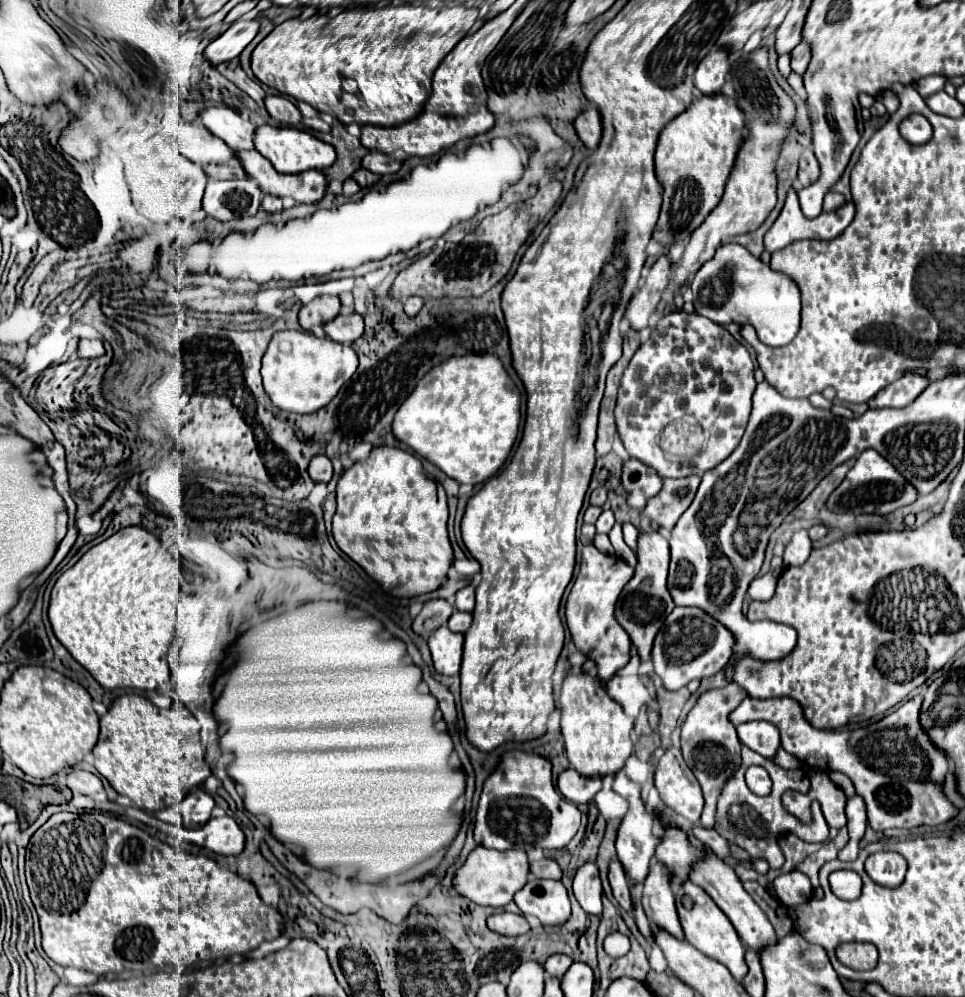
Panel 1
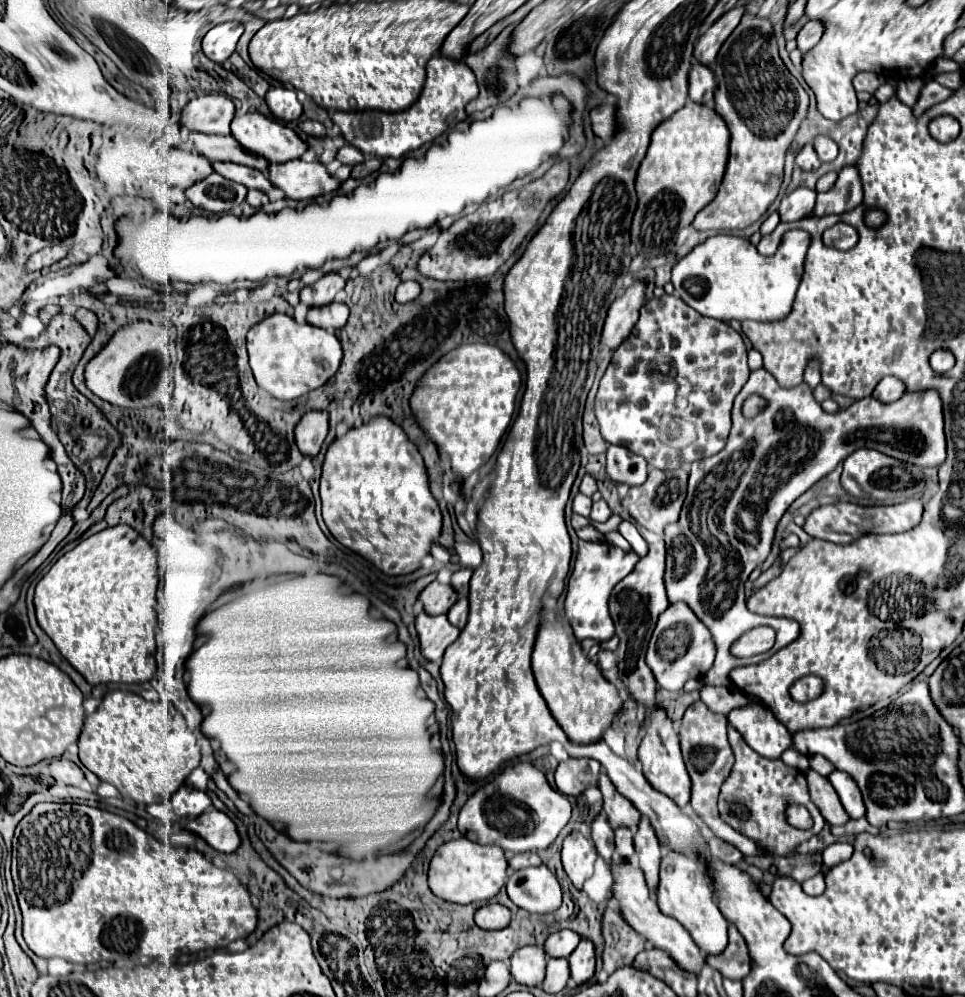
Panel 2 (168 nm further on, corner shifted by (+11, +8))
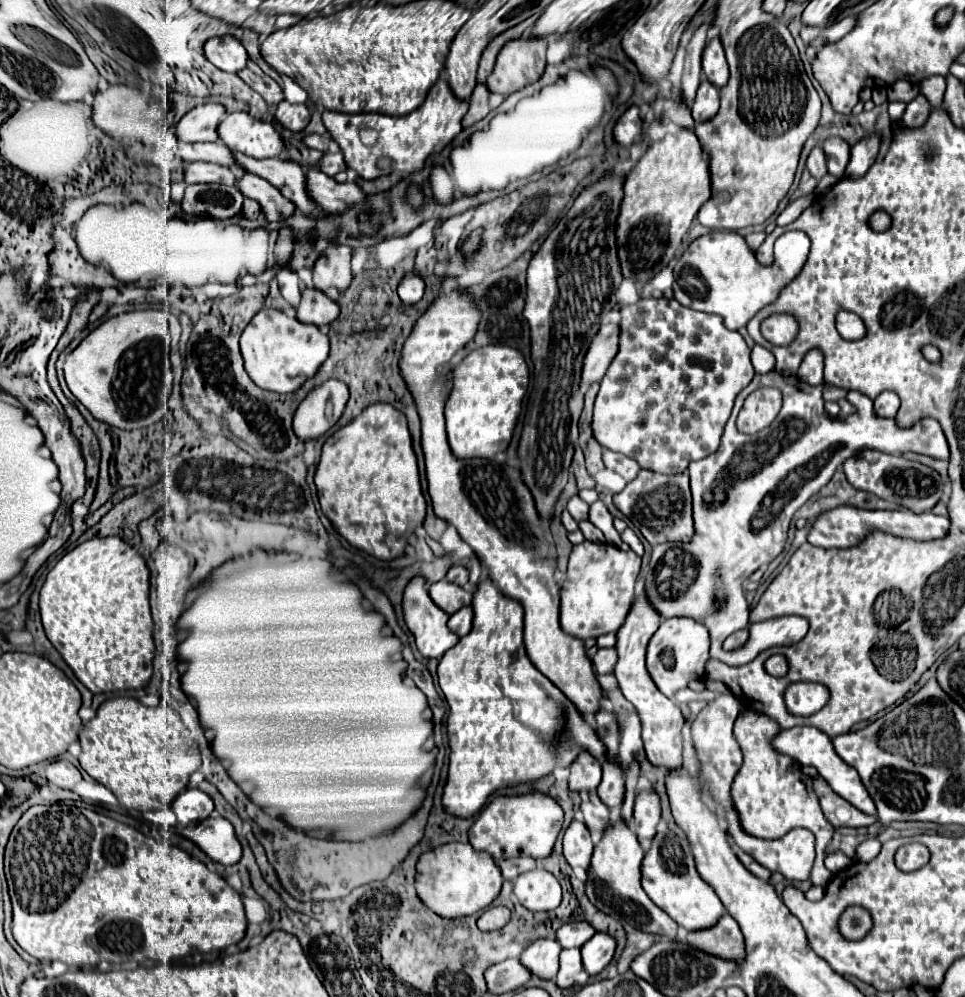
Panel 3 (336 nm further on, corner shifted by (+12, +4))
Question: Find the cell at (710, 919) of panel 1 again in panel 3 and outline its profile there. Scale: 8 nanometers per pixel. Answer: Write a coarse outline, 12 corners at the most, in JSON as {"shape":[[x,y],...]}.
{"shape":[[666,827],[642,861],[642,887],[688,931],[726,913],[688,843]]}

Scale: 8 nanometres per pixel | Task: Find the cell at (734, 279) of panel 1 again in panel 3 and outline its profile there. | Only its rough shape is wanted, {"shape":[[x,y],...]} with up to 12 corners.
{"shape":[[714,231],[674,267],[674,297],[732,331],[802,271],[810,239],[788,231],[774,263]]}

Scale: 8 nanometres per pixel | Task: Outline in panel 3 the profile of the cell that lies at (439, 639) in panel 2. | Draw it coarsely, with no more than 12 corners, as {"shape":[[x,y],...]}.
{"shape":[[424,579],[406,587],[404,619],[422,657],[440,659],[460,639],[430,601]]}

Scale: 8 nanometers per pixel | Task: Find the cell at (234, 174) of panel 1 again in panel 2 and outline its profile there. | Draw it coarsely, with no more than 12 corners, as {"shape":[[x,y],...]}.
{"shape":[[235,163],[213,169],[247,189],[269,193],[275,185],[257,169]]}

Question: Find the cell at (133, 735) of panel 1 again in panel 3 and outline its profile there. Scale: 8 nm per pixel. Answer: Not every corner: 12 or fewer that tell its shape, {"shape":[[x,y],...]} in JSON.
{"shape":[[112,697],[80,767],[120,805],[172,805],[200,767],[168,705]]}

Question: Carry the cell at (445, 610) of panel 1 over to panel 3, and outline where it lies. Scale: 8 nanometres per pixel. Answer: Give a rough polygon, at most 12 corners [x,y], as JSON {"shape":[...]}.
{"shape":[[448,581],[430,585],[430,597],[448,615],[470,605],[472,593]]}

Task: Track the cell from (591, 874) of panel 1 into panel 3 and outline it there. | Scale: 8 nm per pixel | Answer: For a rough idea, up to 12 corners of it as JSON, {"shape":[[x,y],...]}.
{"shape":[[574,819],[564,833],[570,867],[590,869],[592,835]]}

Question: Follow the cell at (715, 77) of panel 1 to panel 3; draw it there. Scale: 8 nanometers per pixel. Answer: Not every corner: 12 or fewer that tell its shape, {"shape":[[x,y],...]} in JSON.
{"shape":[[702,81],[692,103],[696,123],[718,111],[718,89]]}

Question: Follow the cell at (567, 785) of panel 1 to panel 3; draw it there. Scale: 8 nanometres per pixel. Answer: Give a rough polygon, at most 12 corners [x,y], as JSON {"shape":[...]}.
{"shape":[[580,753],[570,765],[570,791],[594,791],[600,763]]}

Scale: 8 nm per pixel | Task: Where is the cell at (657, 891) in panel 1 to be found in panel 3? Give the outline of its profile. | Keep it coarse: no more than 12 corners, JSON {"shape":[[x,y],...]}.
{"shape":[[640,791],[634,803],[636,833],[644,851],[656,835],[660,799]]}

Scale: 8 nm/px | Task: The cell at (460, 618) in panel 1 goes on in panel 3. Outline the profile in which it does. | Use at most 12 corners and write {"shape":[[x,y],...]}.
{"shape":[[462,607],[448,619],[456,635],[472,629],[472,607]]}

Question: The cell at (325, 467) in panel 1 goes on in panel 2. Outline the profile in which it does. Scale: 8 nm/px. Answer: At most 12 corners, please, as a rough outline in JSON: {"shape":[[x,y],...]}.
{"shape":[[305,413],[295,425],[301,453],[315,457],[329,431],[327,413]]}

